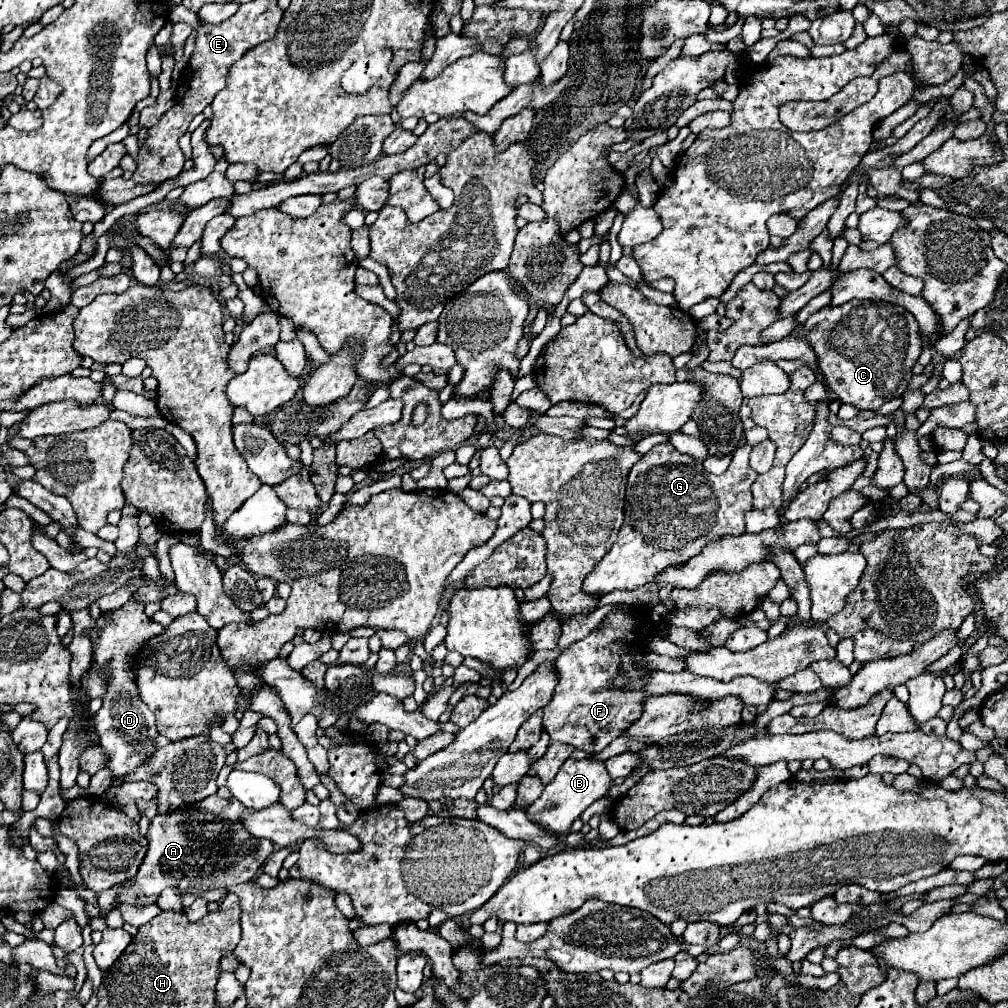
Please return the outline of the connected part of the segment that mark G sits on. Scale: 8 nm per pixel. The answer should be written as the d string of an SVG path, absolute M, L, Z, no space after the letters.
M659 444L651 448L629 472L627 478L627 496L625 496L625 522L619 530L617 542L605 554L601 564L597 564L591 574L583 580L583 592L591 596L603 596L613 590L633 590L653 580L657 572L667 566L677 566L703 550L705 544L725 536L725 534L745 534L745 512L751 510L751 484L757 478L757 472L749 466L749 444L741 444L733 462L721 476L715 476L703 468L701 460L693 460L687 454L675 450L673 444Z

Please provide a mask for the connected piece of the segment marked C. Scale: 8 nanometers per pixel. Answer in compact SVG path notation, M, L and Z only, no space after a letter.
M851 300L835 308L825 306L803 324L803 336L817 354L817 364L825 376L827 386L843 404L853 404L861 410L879 410L885 402L901 398L913 376L911 368L921 354L921 332L915 318L905 312L905 308L887 302Z

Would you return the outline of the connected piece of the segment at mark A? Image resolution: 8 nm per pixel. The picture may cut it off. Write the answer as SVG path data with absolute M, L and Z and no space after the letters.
M209 796L197 806L181 808L169 816L155 816L147 832L147 854L133 884L139 902L153 904L169 886L207 892L253 880L275 848L271 840L255 838L241 828L237 816L243 808L245 806L235 798L223 800L219 796Z

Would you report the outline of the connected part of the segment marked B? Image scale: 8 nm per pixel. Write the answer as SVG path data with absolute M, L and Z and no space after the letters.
M591 758L585 760L567 760L557 776L549 782L549 786L545 786L543 794L527 808L527 816L529 820L533 820L535 824L539 824L541 828L545 828L547 832L553 832L553 836L567 836L571 830L573 820L579 818L579 814L591 806L597 798L603 798L609 790L611 778L605 772L603 762L593 762Z

